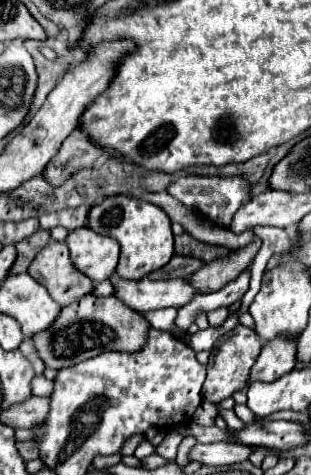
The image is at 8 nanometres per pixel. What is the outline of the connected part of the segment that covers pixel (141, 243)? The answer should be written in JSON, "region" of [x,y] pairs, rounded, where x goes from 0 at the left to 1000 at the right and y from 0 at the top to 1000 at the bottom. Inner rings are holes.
{"region":[[[408,408],[350,413],[286,442],[280,476],[325,497],[370,501],[389,518],[389,543],[370,577],[402,589],[453,589],[473,577],[524,564],[556,539],[556,488],[537,451],[479,425],[421,417]]]}

